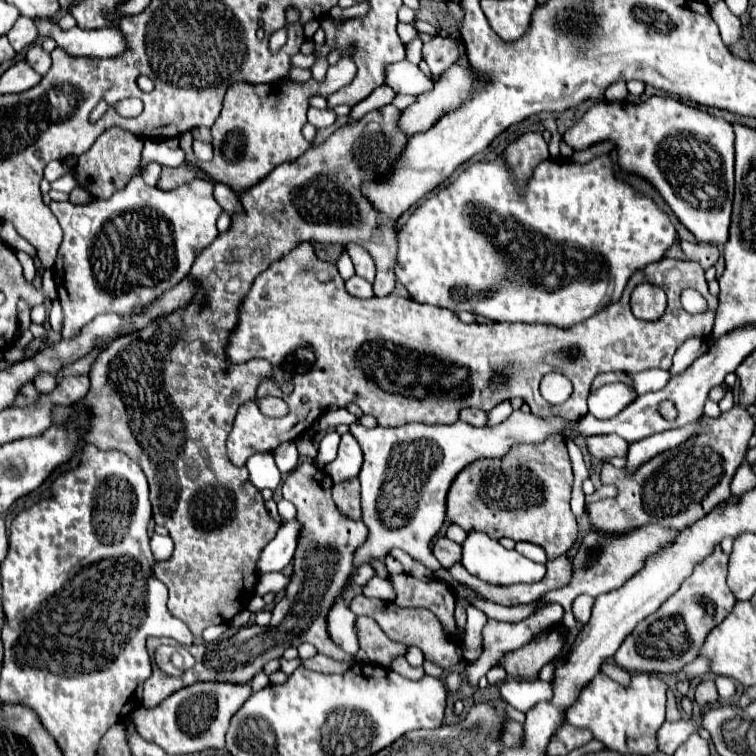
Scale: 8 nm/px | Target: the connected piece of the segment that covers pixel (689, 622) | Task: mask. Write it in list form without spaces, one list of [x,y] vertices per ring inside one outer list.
[[[717,549],[709,559],[705,559],[705,563],[699,563],[693,569],[693,575],[685,579],[685,583],[653,615],[649,615],[635,627],[635,631],[615,653],[617,665],[625,667],[627,671],[677,673],[683,665],[691,663],[697,657],[705,635],[715,625],[719,625],[737,603],[733,593],[729,593],[725,579],[727,555]]]

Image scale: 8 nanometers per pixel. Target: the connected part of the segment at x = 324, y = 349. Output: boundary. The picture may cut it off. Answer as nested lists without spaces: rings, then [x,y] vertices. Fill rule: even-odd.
[[[301,241],[301,243],[299,243],[297,247],[293,247],[287,255],[283,255],[283,257],[277,259],[277,261],[273,261],[263,273],[259,273],[259,275],[255,277],[255,281],[253,281],[249,293],[245,295],[245,299],[243,299],[241,305],[239,305],[239,313],[237,313],[239,321],[237,321],[237,325],[233,327],[233,331],[229,333],[229,339],[227,339],[227,345],[225,345],[227,359],[229,359],[229,363],[233,363],[233,365],[247,363],[247,361],[253,359],[253,357],[263,357],[263,359],[267,359],[269,363],[273,363],[273,365],[271,365],[271,377],[267,377],[267,379],[263,379],[263,381],[259,383],[257,395],[279,395],[279,397],[289,405],[289,415],[285,415],[285,417],[281,417],[281,419],[269,419],[269,417],[265,417],[265,415],[259,411],[259,407],[257,407],[255,401],[243,403],[243,405],[239,407],[239,411],[237,411],[233,431],[231,431],[229,439],[227,439],[227,455],[229,455],[231,463],[235,463],[237,467],[243,467],[243,465],[247,463],[247,459],[249,459],[253,453],[259,453],[259,451],[275,451],[275,447],[277,447],[279,443],[297,439],[297,437],[301,435],[301,431],[307,431],[307,429],[315,423],[315,419],[327,411],[329,405],[347,407],[349,403],[357,403],[357,405],[363,409],[365,415],[375,415],[381,427],[399,427],[399,425],[407,425],[407,423],[413,423],[413,421],[417,421],[417,423],[427,423],[427,425],[451,425],[451,423],[455,423],[455,421],[459,419],[459,411],[465,409],[465,407],[481,407],[483,411],[491,411],[497,403],[501,403],[501,401],[505,401],[505,399],[513,399],[513,397],[523,397],[525,403],[531,407],[531,411],[533,411],[535,415],[541,415],[541,417],[559,415],[559,417],[565,417],[565,419],[569,419],[569,421],[577,421],[581,415],[587,413],[589,387],[591,387],[591,381],[593,381],[599,373],[607,373],[607,371],[631,371],[631,373],[635,373],[635,371],[645,371],[645,369],[653,369],[653,367],[665,369],[665,371],[667,371],[667,369],[671,367],[671,357],[673,357],[673,353],[677,351],[679,345],[683,345],[683,343],[685,343],[687,339],[691,339],[691,337],[707,339],[707,337],[711,335],[713,321],[715,321],[715,315],[717,315],[717,308],[719,305],[717,301],[719,301],[719,299],[717,296],[709,293],[709,287],[707,287],[707,281],[705,281],[705,275],[703,275],[703,267],[701,267],[699,263],[663,257],[663,259],[657,261],[657,263],[649,263],[649,265],[647,265],[645,269],[641,269],[639,273],[643,275],[645,281],[657,283],[657,285],[659,285],[661,289],[665,289],[665,293],[667,293],[667,299],[669,299],[667,311],[665,311],[665,315],[663,315],[661,319],[657,319],[657,321],[639,321],[639,319],[631,313],[631,307],[629,307],[629,295],[631,295],[631,291],[623,291],[623,297],[621,297],[617,303],[611,303],[609,307],[603,307],[601,311],[597,311],[595,315],[591,315],[589,319],[577,323],[577,325],[571,327],[571,329],[557,329],[557,327],[553,327],[553,325],[543,325],[543,323],[473,323],[473,325],[467,325],[467,323],[463,323],[463,321],[461,321],[453,311],[449,311],[449,309],[439,309],[439,307],[433,307],[433,305],[423,305],[423,303],[417,303],[417,301],[413,301],[413,299],[407,299],[407,297],[397,297],[397,295],[373,297],[373,299],[359,299],[359,297],[353,297],[353,295],[345,289],[345,281],[343,281],[343,277],[339,275],[337,267],[335,267],[333,263],[329,263],[329,261],[323,261],[323,259],[317,255],[313,243]],[[687,287],[697,289],[697,291],[709,301],[709,311],[707,311],[705,315],[693,317],[693,315],[689,315],[687,311],[683,311],[679,297],[681,297],[681,291],[687,289]],[[551,371],[563,373],[563,375],[569,377],[571,383],[573,383],[573,393],[571,393],[571,397],[569,397],[565,403],[551,405],[551,403],[547,403],[547,401],[541,397],[539,383],[541,383],[541,379],[543,379],[547,373],[551,373]],[[285,383],[287,383],[287,385],[293,385],[293,393],[291,393],[291,395],[285,395],[285,393],[281,391],[281,387],[283,387]]]

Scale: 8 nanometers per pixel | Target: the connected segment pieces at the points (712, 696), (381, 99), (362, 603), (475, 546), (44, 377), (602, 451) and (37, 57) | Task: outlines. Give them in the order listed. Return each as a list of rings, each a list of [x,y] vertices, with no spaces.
[[[705,679],[697,685],[697,691],[695,691],[695,703],[699,705],[699,709],[711,705],[717,701],[717,691],[715,691],[715,683],[711,679]]]
[[[389,85],[379,87],[379,89],[375,89],[367,99],[363,99],[361,103],[357,103],[357,105],[351,109],[349,119],[359,119],[359,115],[363,115],[363,113],[367,113],[367,111],[371,111],[371,109],[379,109],[379,107],[391,103],[393,99],[395,99],[395,91],[393,91]]]
[[[363,595],[355,597],[351,601],[351,611],[355,615],[367,615],[367,617],[373,617],[379,627],[385,631],[385,635],[393,641],[399,641],[403,645],[415,645],[423,651],[425,659],[437,663],[439,667],[443,669],[449,669],[453,665],[457,665],[459,661],[463,661],[463,651],[459,645],[453,643],[453,639],[449,639],[449,635],[445,635],[439,619],[429,611],[429,609],[403,609],[403,607],[397,607],[395,603],[391,601],[381,601],[381,599],[367,599]]]
[[[477,529],[469,531],[467,539],[463,541],[461,563],[467,567],[469,573],[477,575],[479,579],[483,579],[485,583],[491,583],[491,585],[535,583],[535,581],[541,581],[541,577],[545,575],[545,565],[543,563],[535,563],[535,561],[519,555],[517,551],[507,551],[499,541],[491,539],[487,533],[477,531]]]
[[[45,371],[37,373],[35,379],[33,379],[33,383],[35,383],[35,387],[37,387],[39,393],[49,393],[49,391],[53,391],[57,387],[57,379],[51,373],[45,373]]]
[[[593,435],[587,437],[587,449],[595,459],[625,457],[629,443],[617,435]]]
[[[41,45],[29,47],[25,61],[27,61],[41,77],[47,75],[47,71],[49,71],[49,67],[51,67],[51,57],[49,57],[49,53],[45,53],[45,51],[41,49]]]

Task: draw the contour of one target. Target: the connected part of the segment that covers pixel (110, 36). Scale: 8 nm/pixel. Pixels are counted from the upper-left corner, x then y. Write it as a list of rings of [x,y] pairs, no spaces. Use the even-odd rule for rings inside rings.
[[[33,19],[39,35],[53,37],[61,49],[71,53],[73,57],[117,57],[127,51],[127,39],[119,29],[105,27],[97,31],[87,31],[73,27],[69,31],[61,31],[49,19]]]

